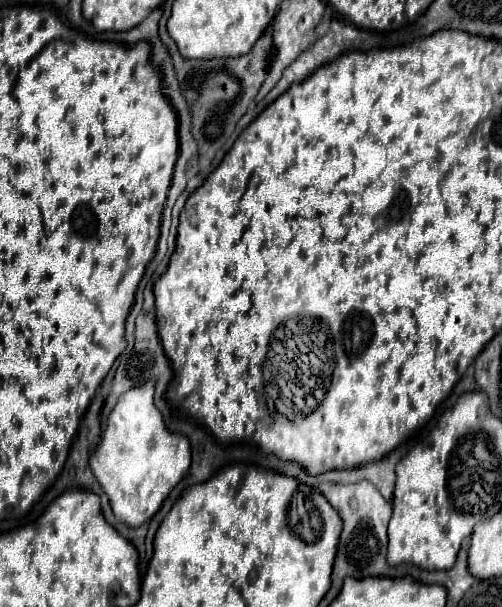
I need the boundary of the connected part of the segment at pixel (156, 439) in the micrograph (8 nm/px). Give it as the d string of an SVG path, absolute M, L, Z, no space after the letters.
M148 381L120 397L108 417L108 427L90 457L90 467L110 499L118 521L140 527L160 509L168 493L180 483L190 467L190 441L166 429L154 405L154 381Z

